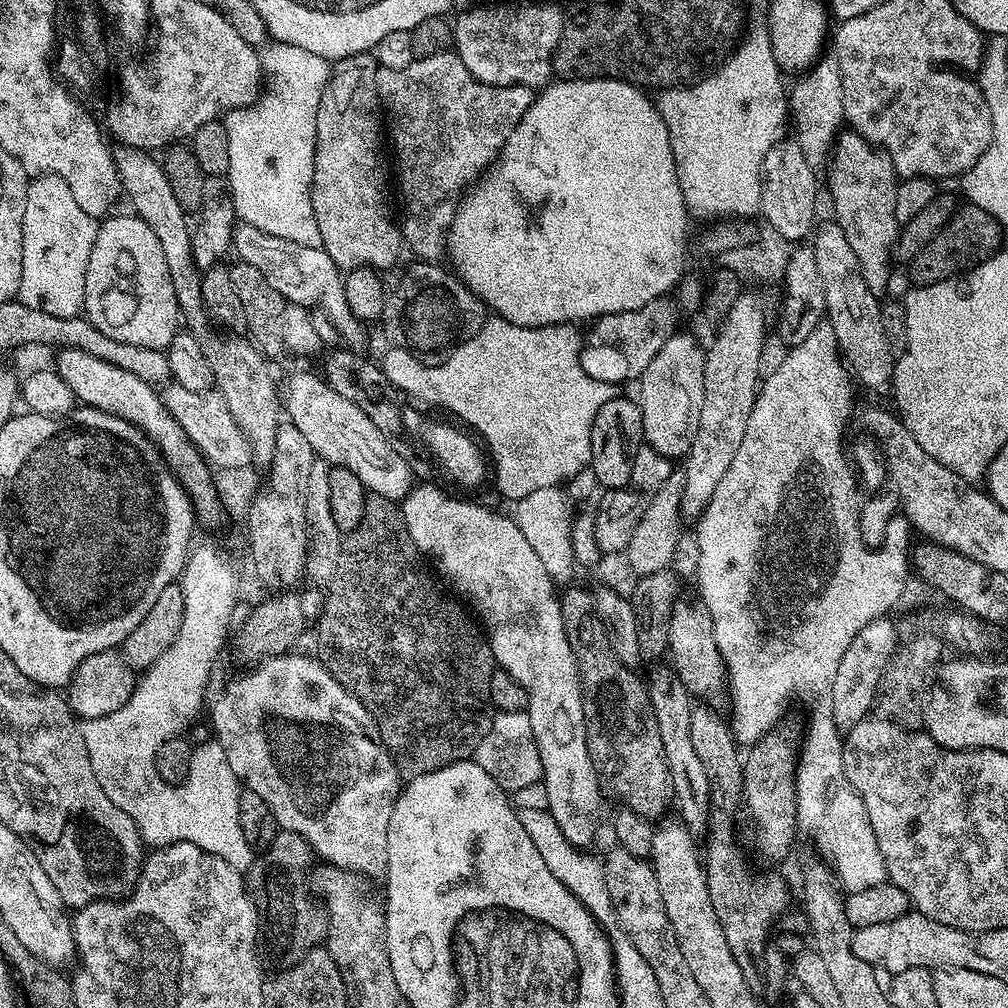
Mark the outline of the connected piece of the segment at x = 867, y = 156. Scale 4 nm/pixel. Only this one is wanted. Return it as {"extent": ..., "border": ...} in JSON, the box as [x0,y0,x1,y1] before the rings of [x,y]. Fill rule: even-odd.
{"extent":[827,130,902,297],"border":[[[844,130],[832,145],[827,172],[828,192],[832,195],[832,208],[836,211],[834,221],[846,234],[850,249],[854,250],[860,263],[866,285],[877,297],[883,297],[892,280],[896,238],[902,227],[894,214],[898,177],[892,160],[883,148],[870,143],[857,132]]]}

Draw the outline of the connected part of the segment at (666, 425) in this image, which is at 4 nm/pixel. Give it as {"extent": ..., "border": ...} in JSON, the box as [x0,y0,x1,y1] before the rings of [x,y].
{"extent":[638,331,705,458],"border":[[[681,331],[673,335],[666,347],[658,350],[654,370],[648,370],[639,381],[638,403],[644,415],[644,439],[647,447],[658,450],[658,454],[669,458],[687,457],[690,446],[694,446],[694,434],[698,434],[698,418],[702,415],[702,390],[704,389],[705,345],[692,332]]]}

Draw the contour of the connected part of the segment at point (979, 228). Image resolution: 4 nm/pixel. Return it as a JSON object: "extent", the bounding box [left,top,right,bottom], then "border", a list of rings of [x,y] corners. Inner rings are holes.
{"extent":[907,203,1002,286],"border":[[[961,203],[950,218],[950,222],[946,222],[943,230],[907,265],[908,276],[913,280],[911,283],[916,286],[937,284],[976,267],[1000,251],[1002,243],[1000,235],[1002,235],[1001,226],[990,213],[973,204]]]}

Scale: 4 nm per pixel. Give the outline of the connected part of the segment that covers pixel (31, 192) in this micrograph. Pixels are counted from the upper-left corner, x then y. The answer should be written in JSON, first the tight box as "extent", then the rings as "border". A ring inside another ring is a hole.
{"extent":[18,176,97,318],"border":[[[38,176],[28,185],[26,194],[26,214],[22,214],[22,282],[18,299],[20,303],[30,306],[34,310],[42,310],[42,314],[54,314],[54,318],[70,318],[81,315],[84,307],[84,291],[86,290],[86,266],[90,262],[90,250],[94,250],[94,238],[96,237],[97,221],[78,202],[74,202],[74,194],[70,194],[70,186],[61,176]]]}

